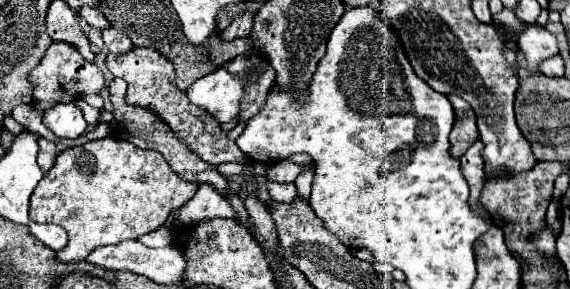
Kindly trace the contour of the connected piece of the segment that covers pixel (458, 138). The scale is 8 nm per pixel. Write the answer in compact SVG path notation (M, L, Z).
M451 95L449 101L455 109L455 123L453 123L453 131L449 137L449 143L451 143L449 153L455 159L459 159L465 153L465 149L469 149L469 145L473 145L473 141L479 139L479 133L477 133L473 109L457 95Z

